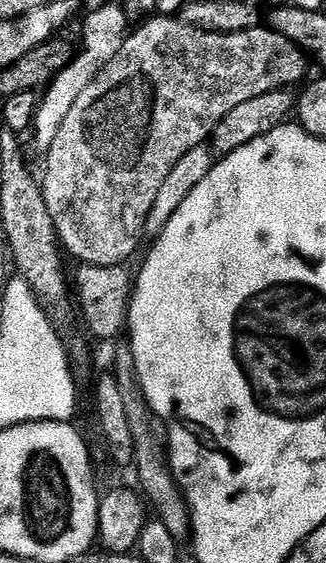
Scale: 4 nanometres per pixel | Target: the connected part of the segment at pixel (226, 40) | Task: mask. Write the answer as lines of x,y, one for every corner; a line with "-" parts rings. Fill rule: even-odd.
154,16
145,24
139,25
139,30
129,35
125,42
124,56
118,57
108,67
104,67
95,79
88,84
84,92
81,92
68,116
65,116
53,131
54,139
50,142
50,151
46,154
46,175
40,178
42,195
48,204
48,216
52,216
52,224
58,233
58,241
64,247
65,253
74,258
79,258
79,263
87,266
120,266
129,263
129,258
138,250
138,241
143,241
148,212
152,212
152,203
160,192
164,180
168,180
168,172
180,164
183,156
188,156
192,148
203,145
213,135
214,130
232,112
232,108
246,103
248,100
256,100
256,96
264,96
273,90
294,88
294,85
306,74
306,59
303,47
285,39
276,31
259,24
252,30
244,32
232,32
231,34
209,34
198,30
189,22
178,16
-
166,78
174,78
178,86
162,86

